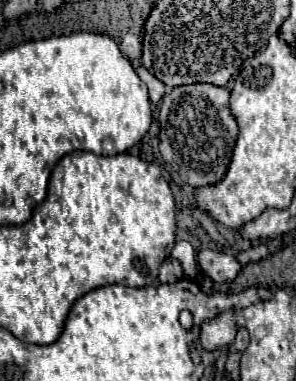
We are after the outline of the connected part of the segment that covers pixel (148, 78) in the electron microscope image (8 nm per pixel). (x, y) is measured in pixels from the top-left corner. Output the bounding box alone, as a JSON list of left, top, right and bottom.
[136,67,166,103]

